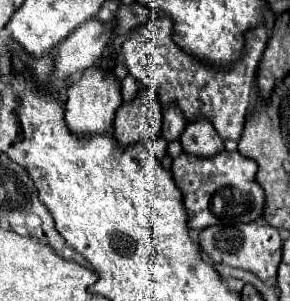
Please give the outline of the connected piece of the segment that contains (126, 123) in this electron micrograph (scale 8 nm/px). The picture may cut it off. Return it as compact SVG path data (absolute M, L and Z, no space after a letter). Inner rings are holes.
M147 91L127 105L121 105L113 123L113 137L125 149L133 143L143 143L161 135L163 115L161 105Z

